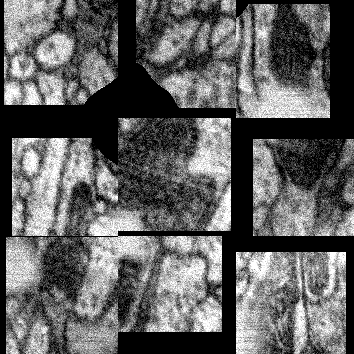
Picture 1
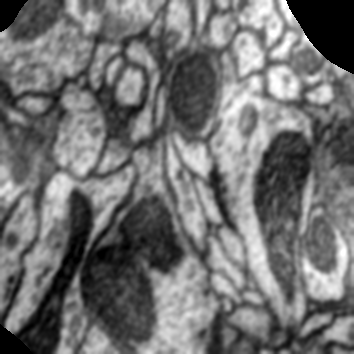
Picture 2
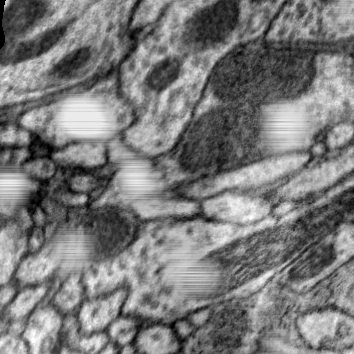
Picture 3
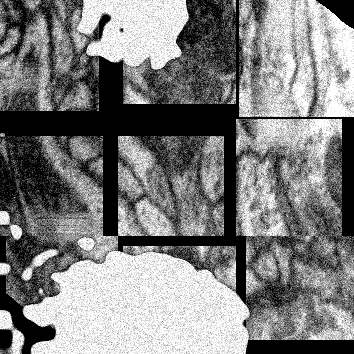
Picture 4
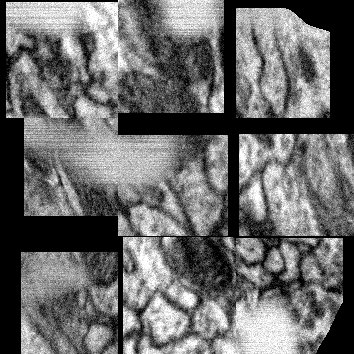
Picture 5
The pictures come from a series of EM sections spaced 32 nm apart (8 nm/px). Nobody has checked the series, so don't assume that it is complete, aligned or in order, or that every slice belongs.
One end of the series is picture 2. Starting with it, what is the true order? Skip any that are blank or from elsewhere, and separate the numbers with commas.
2, 5, 4, 3, 1

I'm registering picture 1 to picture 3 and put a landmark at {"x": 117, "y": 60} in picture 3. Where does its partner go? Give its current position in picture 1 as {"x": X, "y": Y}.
{"x": 156, "y": 245}

